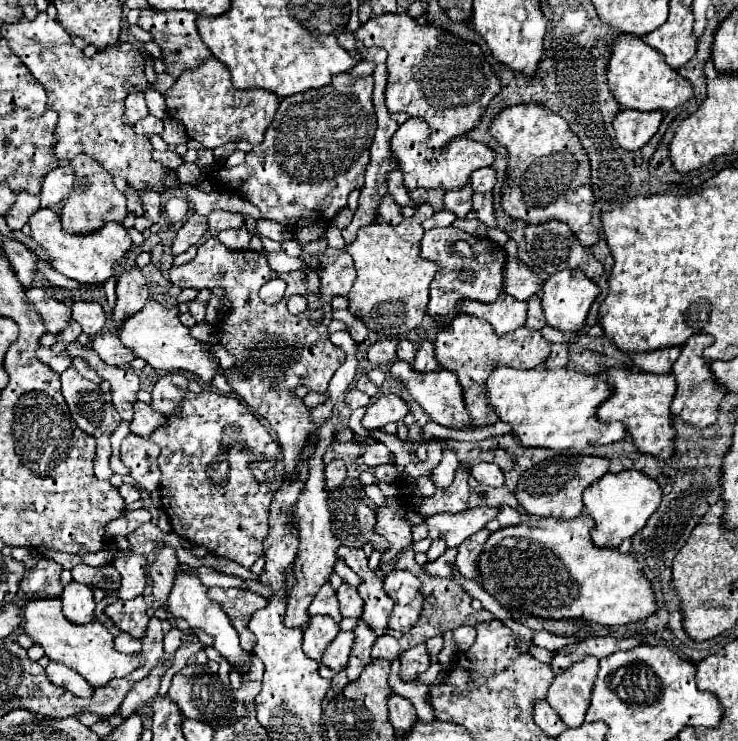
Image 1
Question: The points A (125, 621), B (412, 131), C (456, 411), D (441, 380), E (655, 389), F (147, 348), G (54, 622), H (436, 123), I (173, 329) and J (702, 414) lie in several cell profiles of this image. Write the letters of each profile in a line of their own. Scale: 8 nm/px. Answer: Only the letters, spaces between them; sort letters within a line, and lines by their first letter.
A
B
C D
E
F I
G
H
J

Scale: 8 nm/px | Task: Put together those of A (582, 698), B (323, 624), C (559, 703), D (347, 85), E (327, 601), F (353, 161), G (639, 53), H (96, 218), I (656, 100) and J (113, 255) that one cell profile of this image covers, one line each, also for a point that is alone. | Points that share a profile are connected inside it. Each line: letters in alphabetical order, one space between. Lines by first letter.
A C
B
D F
E
G I
H
J

